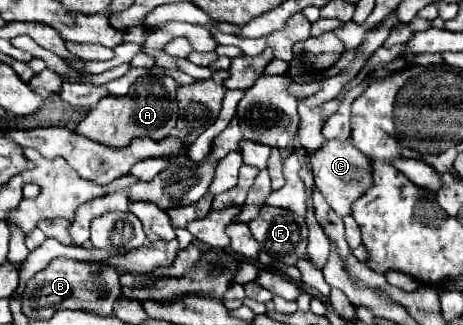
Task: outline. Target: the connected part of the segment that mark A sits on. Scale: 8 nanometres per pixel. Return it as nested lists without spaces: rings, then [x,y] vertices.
[[[167,75],[139,77],[131,85],[127,95],[123,95],[123,97],[109,95],[109,97],[101,99],[97,103],[97,107],[91,109],[85,115],[85,119],[77,125],[75,133],[89,137],[95,143],[109,145],[113,149],[121,149],[121,147],[129,145],[135,137],[153,137],[155,141],[159,141],[165,135],[169,135],[169,131],[173,129],[173,125],[177,121],[175,91],[177,91],[177,83]]]

